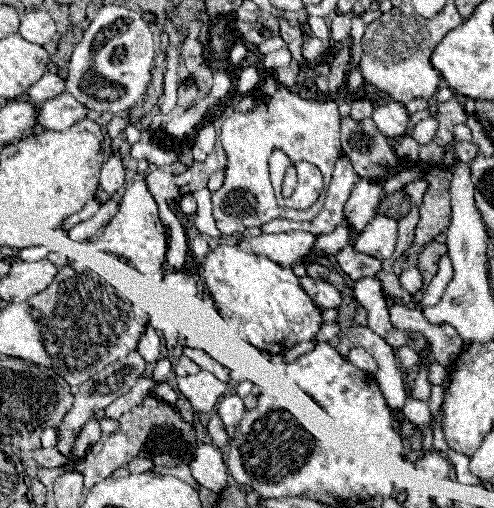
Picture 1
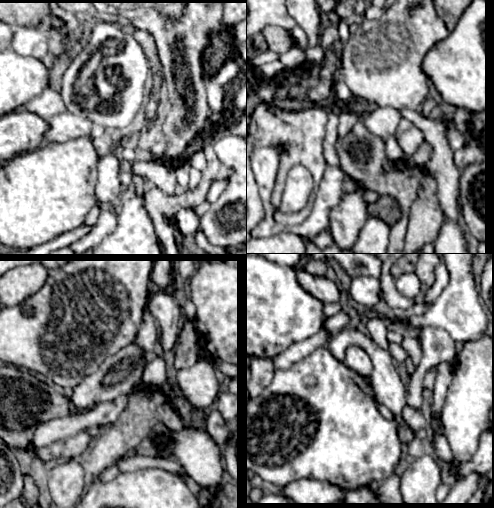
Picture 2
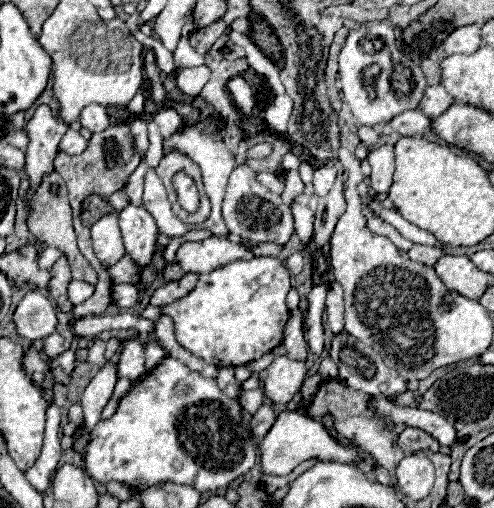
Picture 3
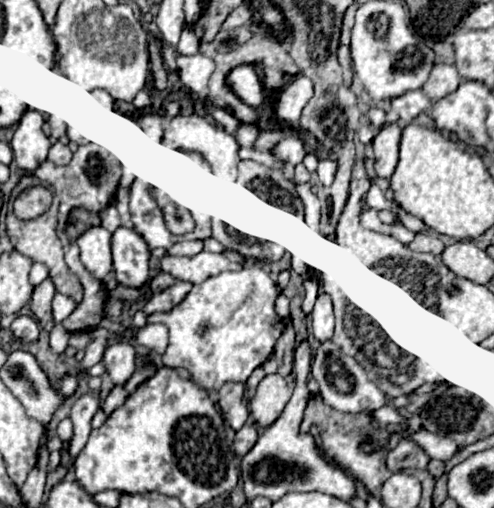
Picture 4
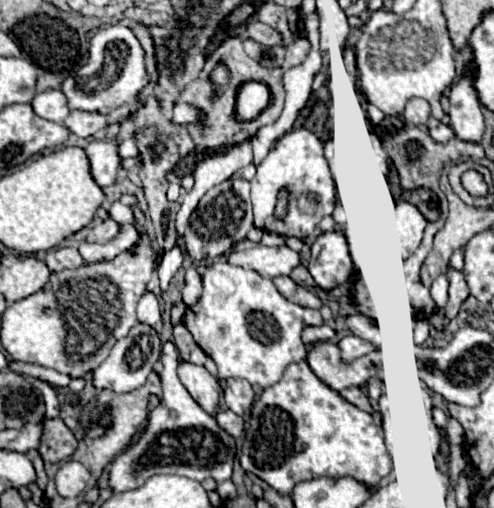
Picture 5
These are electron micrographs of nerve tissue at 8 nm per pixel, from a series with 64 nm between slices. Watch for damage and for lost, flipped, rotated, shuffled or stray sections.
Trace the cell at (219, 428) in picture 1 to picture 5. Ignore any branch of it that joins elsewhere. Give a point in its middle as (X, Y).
(230, 422)

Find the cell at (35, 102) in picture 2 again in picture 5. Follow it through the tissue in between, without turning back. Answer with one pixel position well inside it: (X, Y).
(51, 105)

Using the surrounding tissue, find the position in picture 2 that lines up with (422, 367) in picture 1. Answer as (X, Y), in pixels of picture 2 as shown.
(415, 370)

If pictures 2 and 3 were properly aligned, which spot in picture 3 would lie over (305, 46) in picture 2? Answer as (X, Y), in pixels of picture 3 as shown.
(178, 47)

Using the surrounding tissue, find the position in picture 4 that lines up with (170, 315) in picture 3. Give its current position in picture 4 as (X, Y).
(164, 323)

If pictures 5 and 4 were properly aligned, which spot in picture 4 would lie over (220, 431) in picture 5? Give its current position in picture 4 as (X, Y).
(250, 449)

